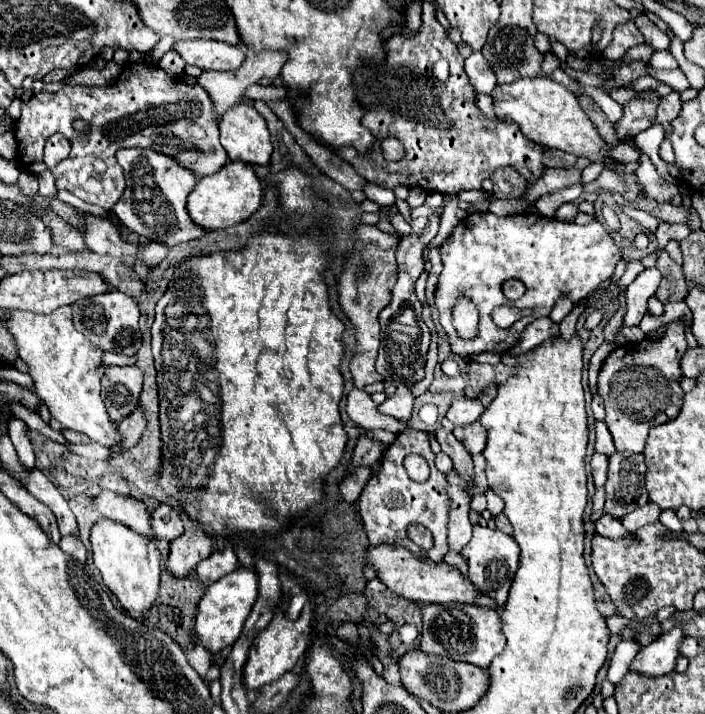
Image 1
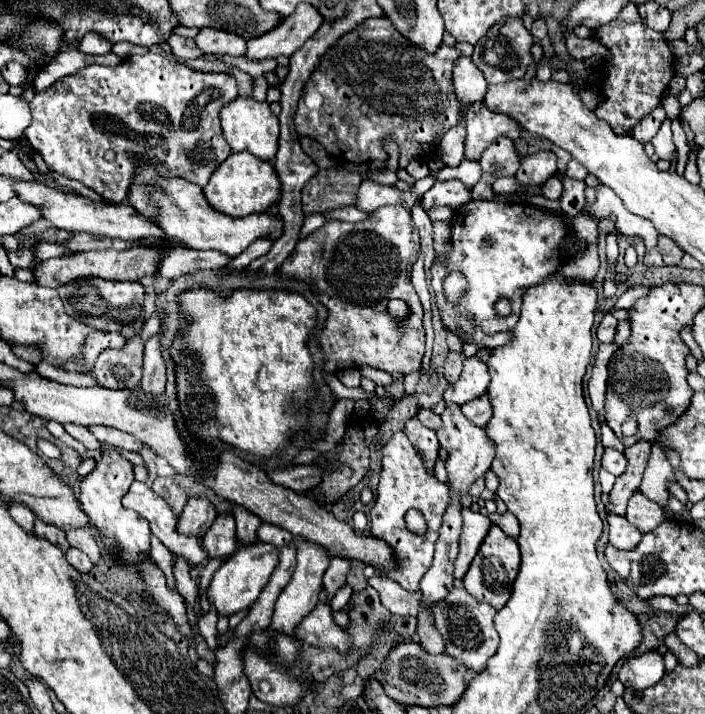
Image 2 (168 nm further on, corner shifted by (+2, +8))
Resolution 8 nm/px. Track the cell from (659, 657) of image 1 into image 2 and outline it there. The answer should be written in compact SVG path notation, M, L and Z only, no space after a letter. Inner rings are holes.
M647 652L647 654L625 660L617 676L625 688L645 690L657 684L663 678L663 674L665 674L663 656L657 652Z

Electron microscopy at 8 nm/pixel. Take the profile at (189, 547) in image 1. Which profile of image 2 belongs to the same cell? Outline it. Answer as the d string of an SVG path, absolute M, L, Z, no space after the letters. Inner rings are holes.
M193 496L187 500L181 516L179 516L179 532L183 534L199 534L203 536L205 530L213 524L217 512L215 506L205 496Z

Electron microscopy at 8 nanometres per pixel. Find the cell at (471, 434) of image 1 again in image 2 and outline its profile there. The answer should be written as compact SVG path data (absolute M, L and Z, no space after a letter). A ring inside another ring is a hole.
M483 394L483 396L471 400L469 404L461 406L461 410L463 410L463 414L465 414L471 422L475 422L475 424L481 426L481 428L487 426L487 422L491 420L491 414L493 414L493 408L491 408L491 402L489 402L489 396L487 396L487 394Z

